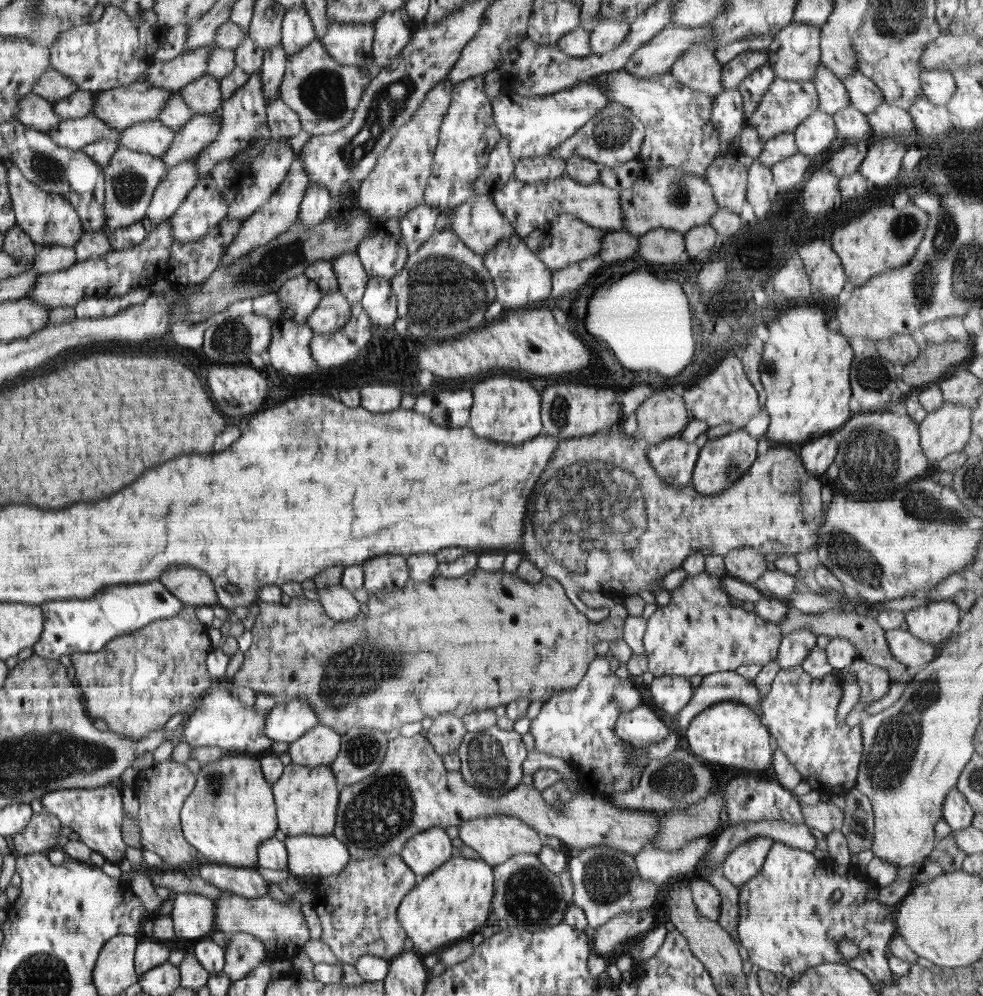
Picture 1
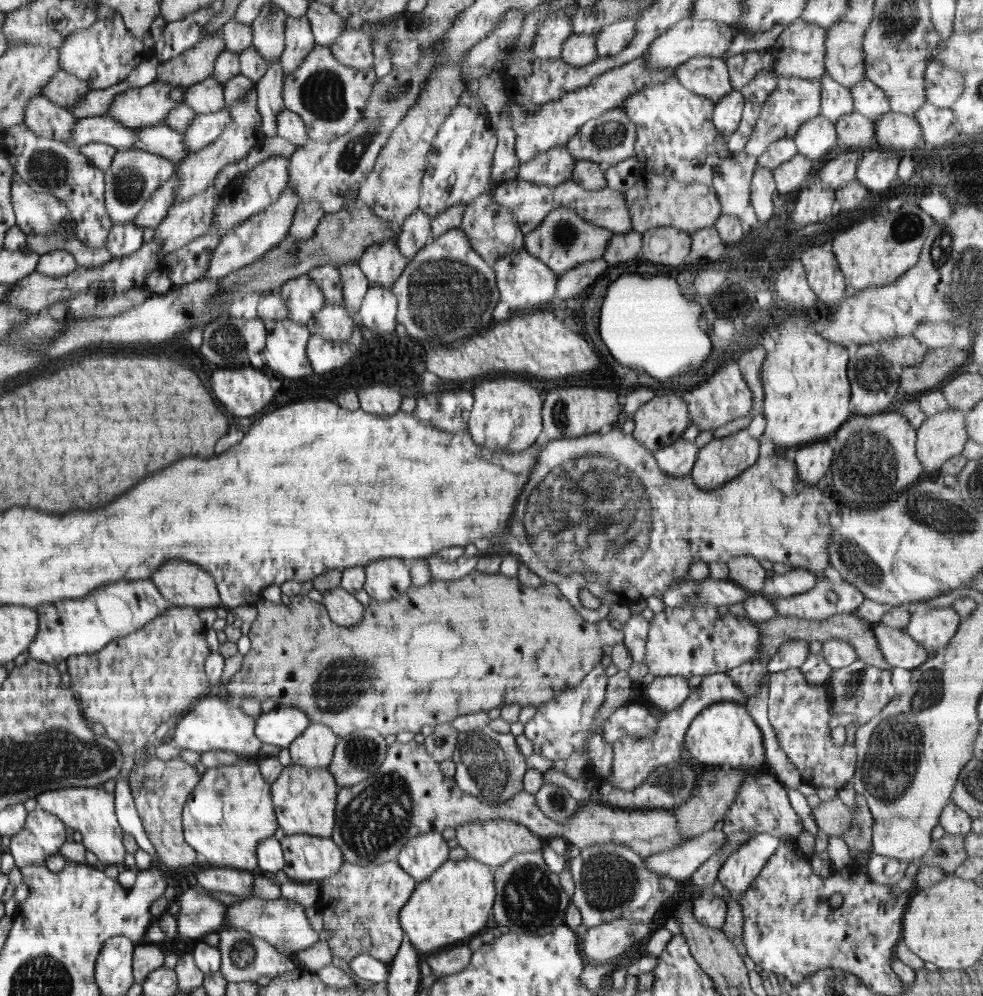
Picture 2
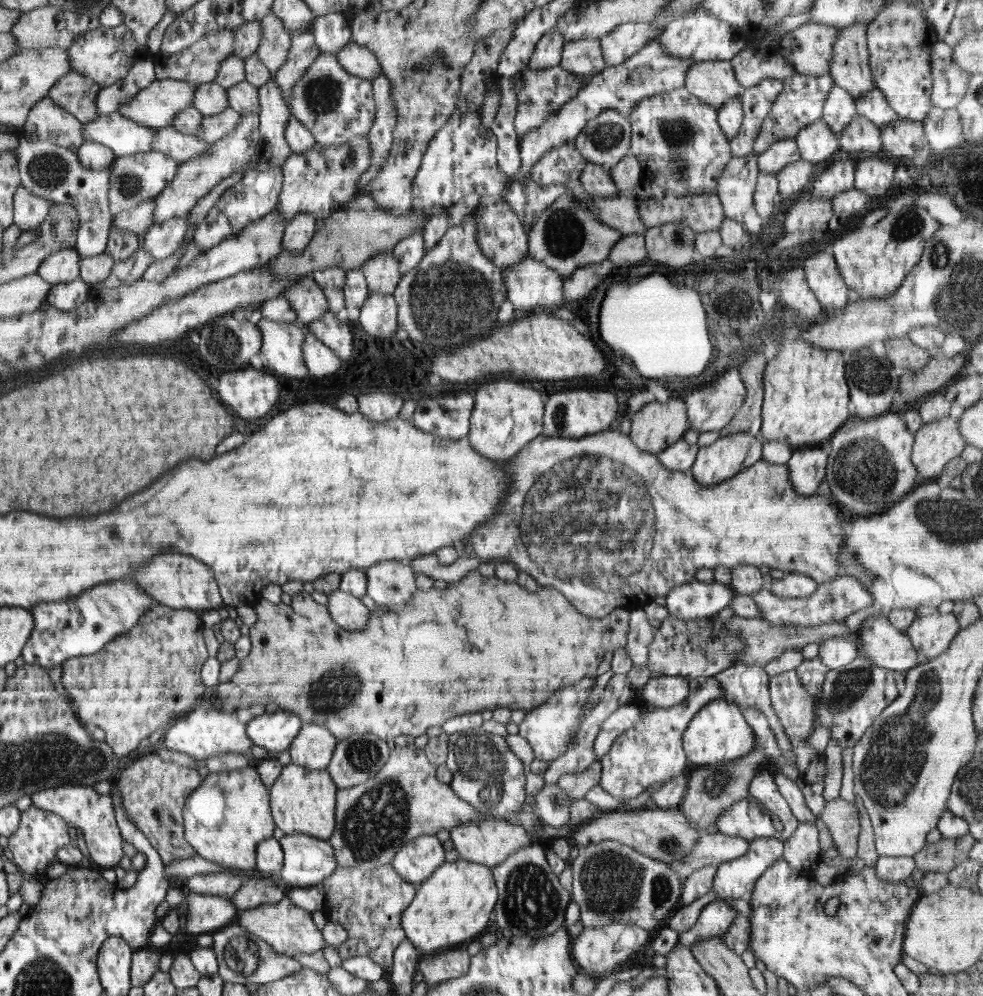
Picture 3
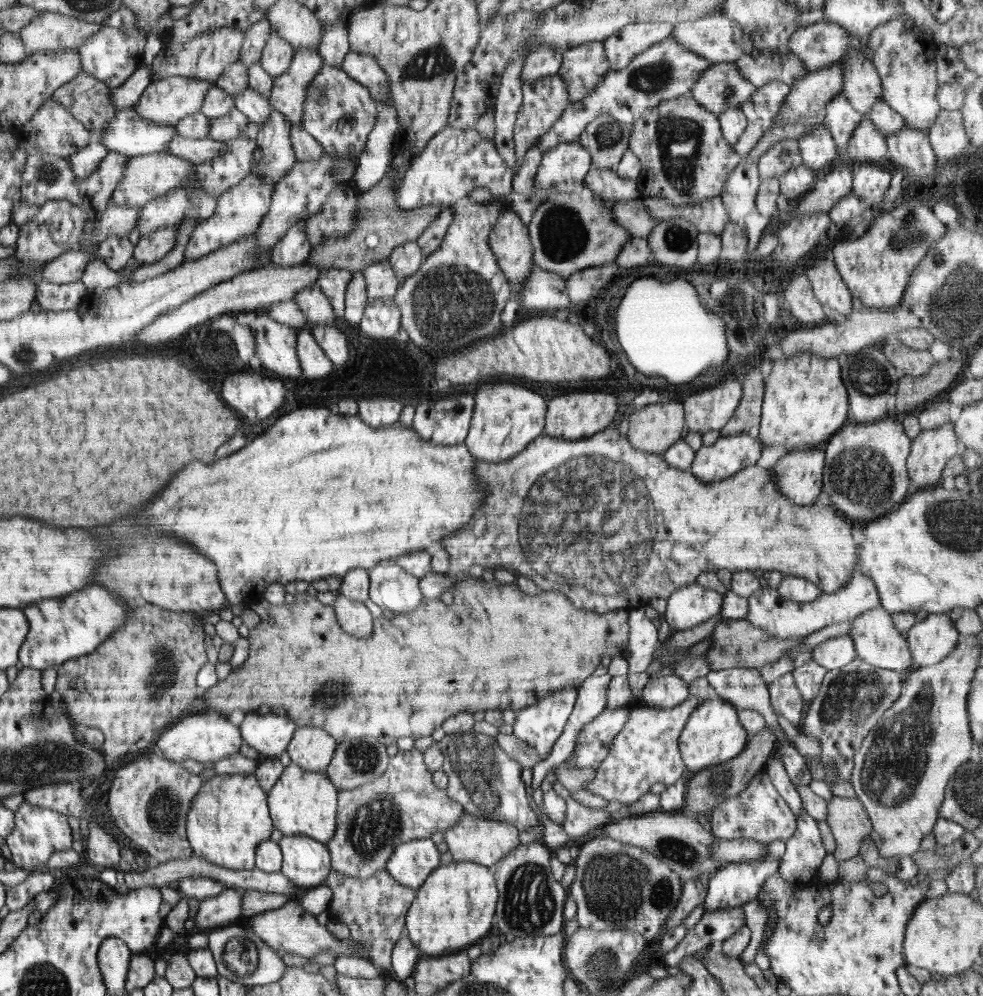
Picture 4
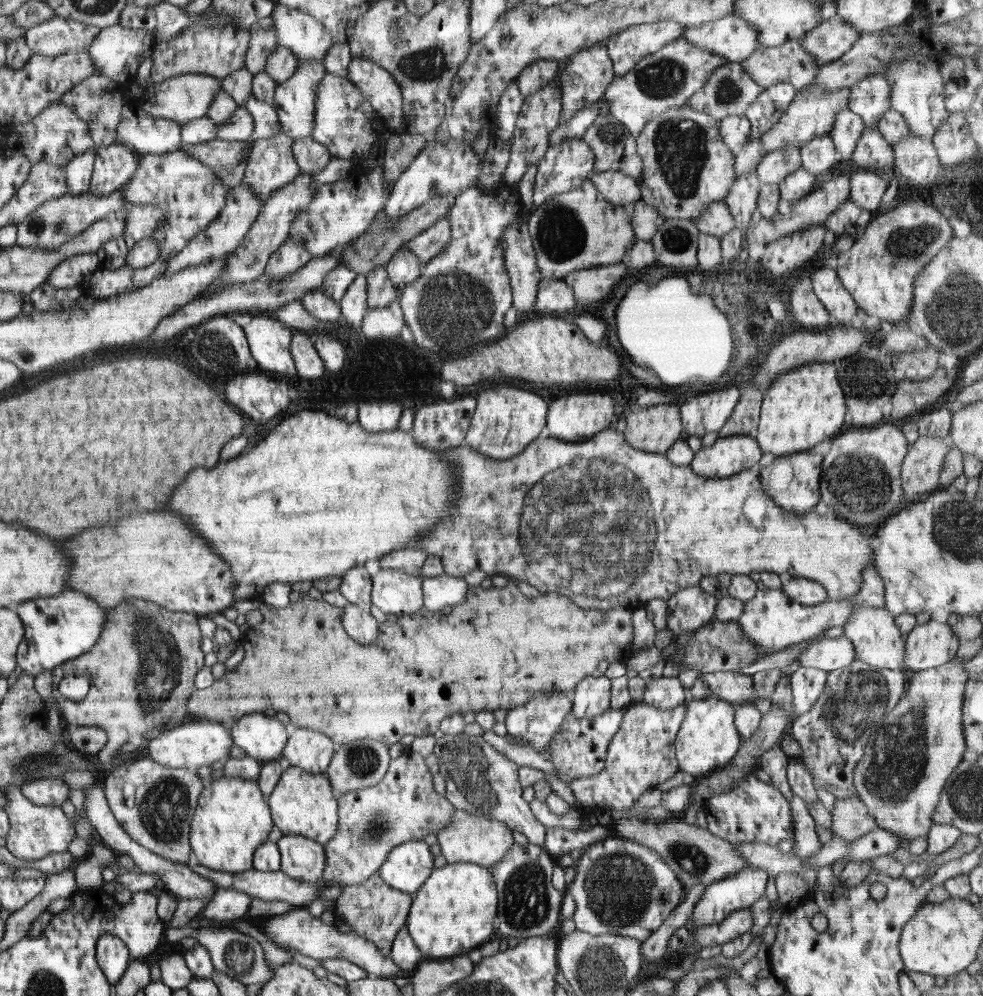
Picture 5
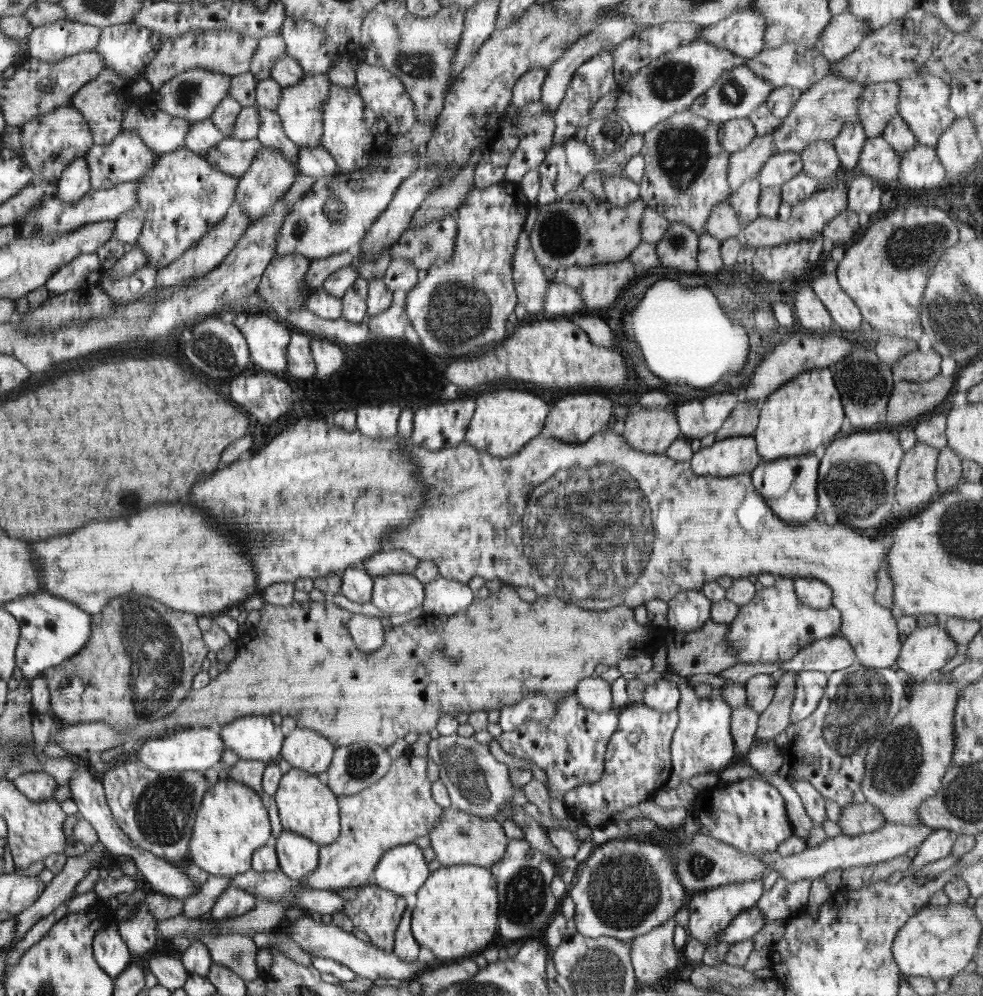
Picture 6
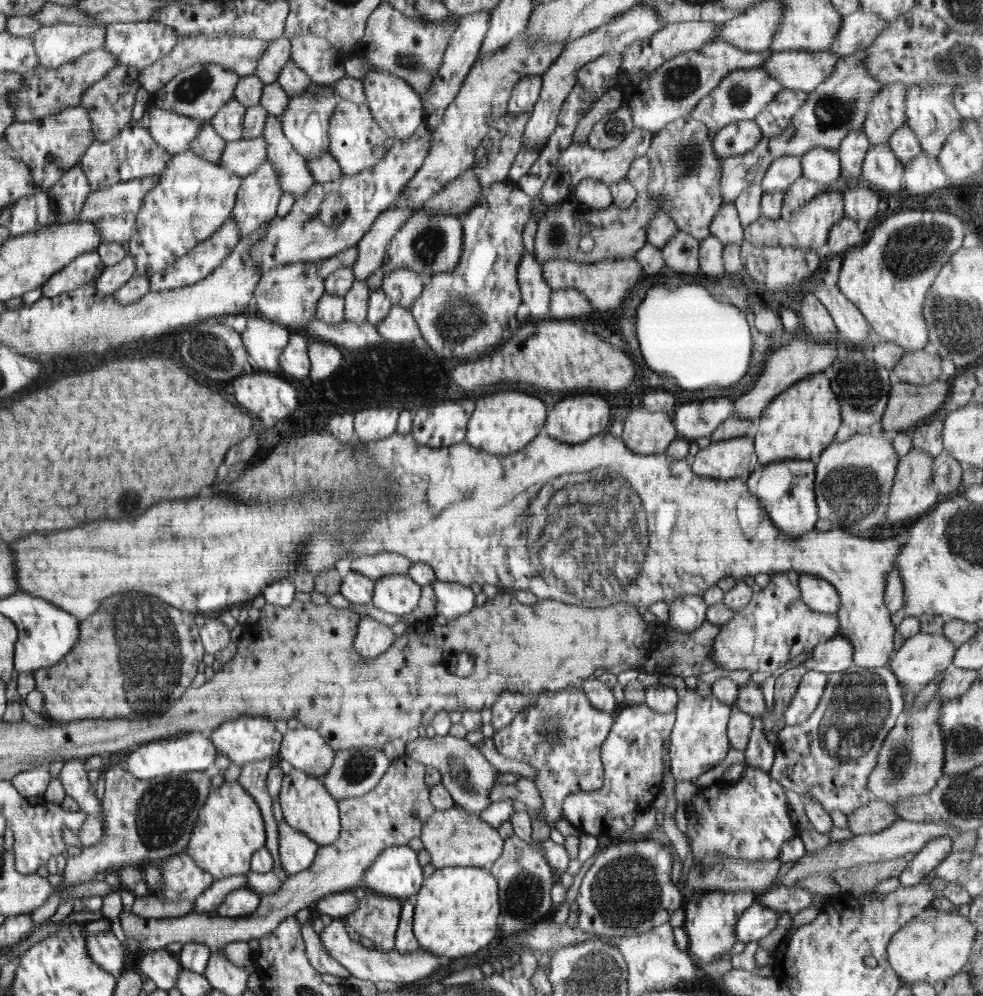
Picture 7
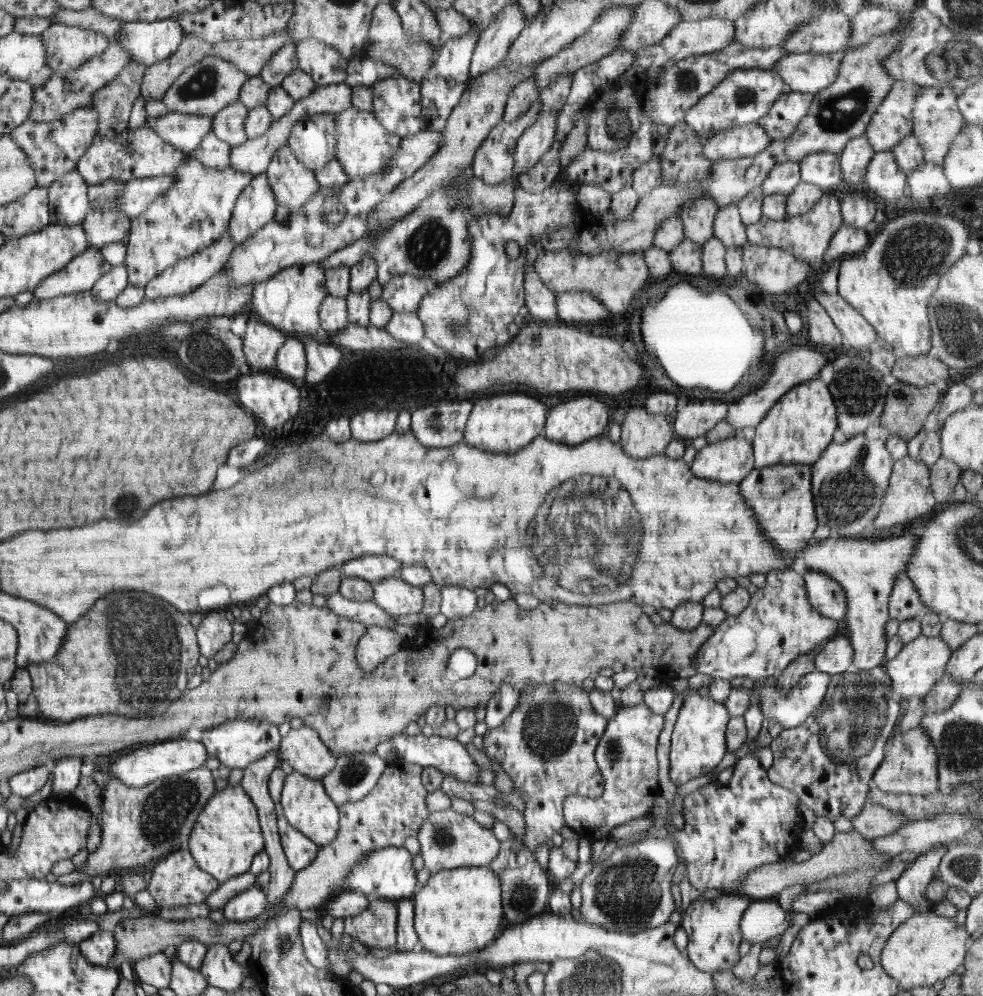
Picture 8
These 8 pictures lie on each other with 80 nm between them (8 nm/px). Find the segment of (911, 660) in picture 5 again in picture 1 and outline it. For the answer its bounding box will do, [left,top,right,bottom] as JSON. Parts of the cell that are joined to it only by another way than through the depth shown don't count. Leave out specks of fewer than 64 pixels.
[905,599,962,647]

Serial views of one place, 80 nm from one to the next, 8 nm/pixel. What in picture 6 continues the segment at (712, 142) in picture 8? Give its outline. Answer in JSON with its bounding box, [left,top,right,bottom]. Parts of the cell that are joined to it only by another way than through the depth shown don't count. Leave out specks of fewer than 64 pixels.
[717,118,757,154]

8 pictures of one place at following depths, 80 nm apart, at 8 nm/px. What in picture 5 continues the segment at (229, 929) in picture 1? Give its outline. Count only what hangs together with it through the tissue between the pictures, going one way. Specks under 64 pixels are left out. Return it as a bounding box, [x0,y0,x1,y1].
[261,908,401,979]

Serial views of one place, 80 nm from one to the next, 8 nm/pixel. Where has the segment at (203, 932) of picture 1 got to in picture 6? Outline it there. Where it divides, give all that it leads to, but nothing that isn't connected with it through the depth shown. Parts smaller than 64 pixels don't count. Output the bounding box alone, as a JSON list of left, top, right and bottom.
[210,887,256,920]

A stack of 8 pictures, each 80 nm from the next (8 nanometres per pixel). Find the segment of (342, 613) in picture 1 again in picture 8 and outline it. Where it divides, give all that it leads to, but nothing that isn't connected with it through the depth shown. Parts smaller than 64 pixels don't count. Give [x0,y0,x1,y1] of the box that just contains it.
[356,624,405,674]

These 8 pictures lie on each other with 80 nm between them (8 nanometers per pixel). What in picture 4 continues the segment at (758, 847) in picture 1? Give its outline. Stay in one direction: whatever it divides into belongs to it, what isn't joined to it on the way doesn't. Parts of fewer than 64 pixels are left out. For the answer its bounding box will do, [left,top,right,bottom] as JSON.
[704,840,786,914]

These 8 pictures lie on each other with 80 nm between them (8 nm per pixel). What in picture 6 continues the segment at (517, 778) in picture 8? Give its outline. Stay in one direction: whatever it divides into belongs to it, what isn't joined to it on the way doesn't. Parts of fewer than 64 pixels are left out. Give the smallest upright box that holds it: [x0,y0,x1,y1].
[496,692,619,800]

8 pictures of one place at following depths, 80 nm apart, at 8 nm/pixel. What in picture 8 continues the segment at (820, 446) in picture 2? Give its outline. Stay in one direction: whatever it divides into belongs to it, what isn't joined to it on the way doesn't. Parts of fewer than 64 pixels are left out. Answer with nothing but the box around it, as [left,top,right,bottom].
[739,464,818,556]

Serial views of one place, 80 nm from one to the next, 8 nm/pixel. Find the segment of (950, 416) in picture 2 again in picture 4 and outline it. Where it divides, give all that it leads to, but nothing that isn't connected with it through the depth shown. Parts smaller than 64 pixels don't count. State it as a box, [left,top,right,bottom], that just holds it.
[906,421,962,494]

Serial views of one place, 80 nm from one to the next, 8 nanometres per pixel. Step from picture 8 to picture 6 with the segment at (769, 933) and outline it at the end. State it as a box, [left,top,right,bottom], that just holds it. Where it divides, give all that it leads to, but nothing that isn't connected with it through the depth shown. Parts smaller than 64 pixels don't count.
[719,905,767,943]

